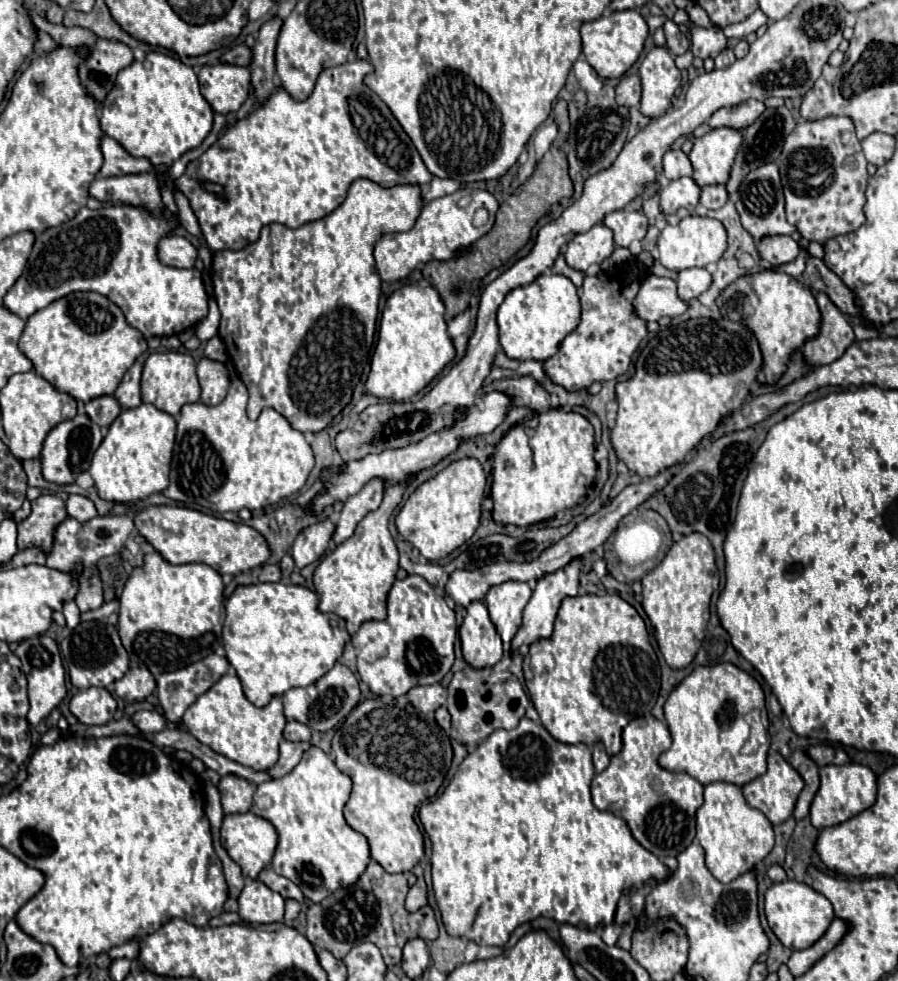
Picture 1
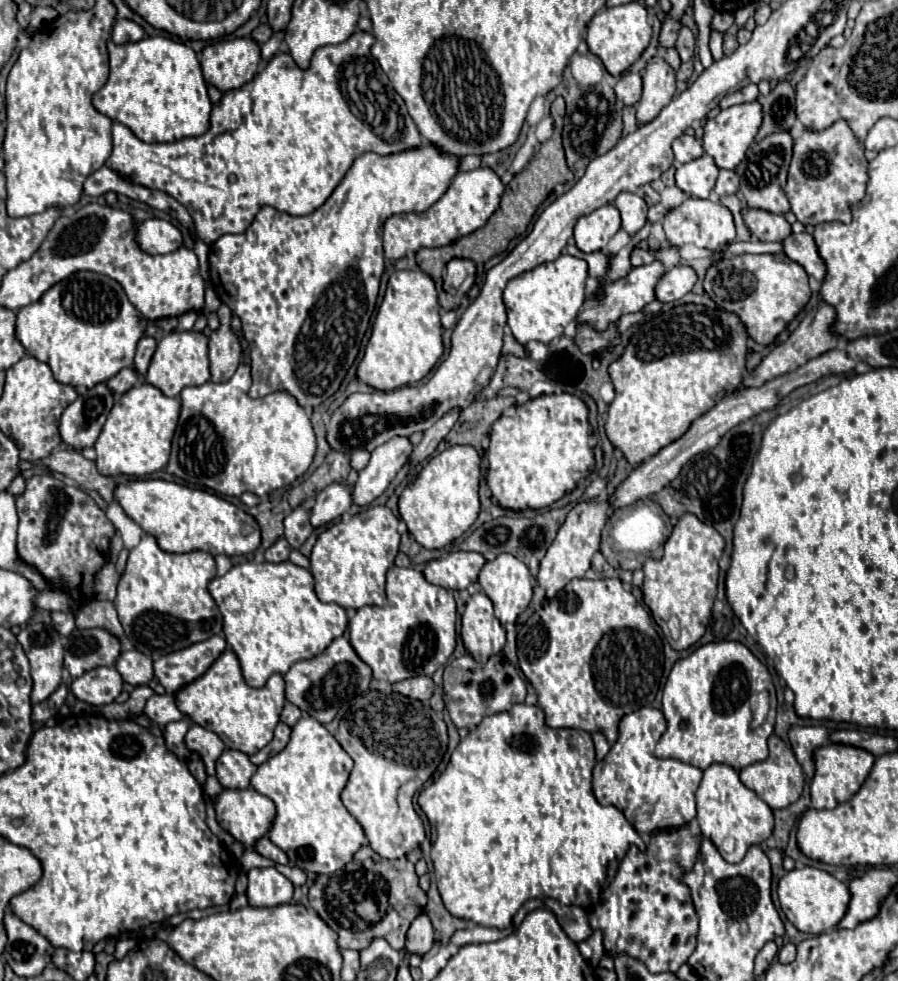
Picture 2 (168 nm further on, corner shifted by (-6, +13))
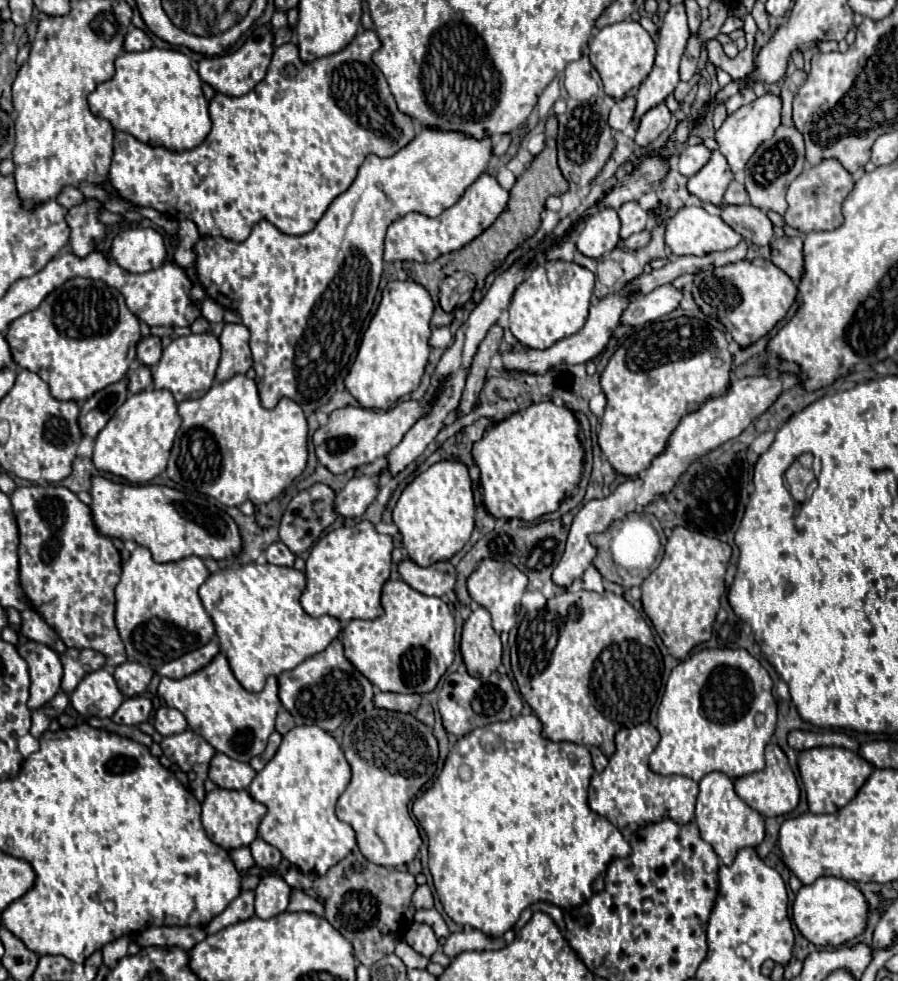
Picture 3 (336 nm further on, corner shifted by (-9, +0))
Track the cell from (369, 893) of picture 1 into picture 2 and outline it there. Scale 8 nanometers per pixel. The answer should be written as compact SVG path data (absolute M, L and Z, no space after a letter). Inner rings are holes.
M365 844L343 870L317 876L309 888L309 906L337 934L341 948L363 950L371 938L385 938L395 950L403 950L409 924L427 908L427 894L419 888L415 866L407 858L385 860Z

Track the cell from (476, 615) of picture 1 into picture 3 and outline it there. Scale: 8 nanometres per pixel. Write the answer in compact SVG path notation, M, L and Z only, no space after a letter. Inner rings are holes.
M484 607L472 611L470 617L466 619L462 627L460 653L468 673L480 679L488 679L488 675L496 671L496 667L500 665L502 655L500 635L492 629L490 615Z

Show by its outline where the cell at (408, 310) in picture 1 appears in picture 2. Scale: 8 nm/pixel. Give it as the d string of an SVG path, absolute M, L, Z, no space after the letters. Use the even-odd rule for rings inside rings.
M423 270L393 272L365 348L365 358L359 362L357 378L377 390L417 384L437 364L443 350L443 326L435 282Z

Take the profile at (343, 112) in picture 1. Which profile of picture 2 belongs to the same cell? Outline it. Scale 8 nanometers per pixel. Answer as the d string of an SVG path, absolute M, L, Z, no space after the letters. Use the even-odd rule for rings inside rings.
M355 32L347 42L343 44L337 44L337 46L323 46L323 48L317 48L313 60L311 60L311 66L309 70L299 70L299 66L293 62L293 58L289 54L277 54L275 58L271 58L265 68L261 70L261 74L257 74L249 84L245 84L243 88L239 90L229 90L223 94L223 100L221 104L213 106L213 114L211 114L211 126L209 130L203 134L203 136L197 136L197 138L183 138L179 142L171 142L171 144L147 144L143 140L139 140L127 126L115 122L113 124L113 152L107 160L107 166L121 172L121 174L127 174L127 176L133 176L137 184L141 186L147 186L147 188L155 188L155 190L163 190L167 194L171 194L175 200L179 200L187 210L189 214L193 216L193 222L195 222L195 232L197 236L205 242L205 244L213 244L217 238L221 238L223 234L241 234L245 232L253 218L257 216L257 212L261 210L261 206L273 206L281 212L287 212L291 216L303 216L303 214L311 214L313 210L317 210L331 194L333 190L337 188L337 184L343 180L345 172L351 168L353 160L365 152L375 152L375 154L381 154L381 156L389 156L389 154L395 154L395 152L403 152L403 150L411 150L411 148L419 148L423 144L421 140L421 134L413 122L413 118L409 116L407 108L405 108L405 102L401 100L401 96L393 90L389 78L385 76L385 72L381 70L381 66L377 64L377 60L371 56L371 46L373 46L375 38L367 32Z

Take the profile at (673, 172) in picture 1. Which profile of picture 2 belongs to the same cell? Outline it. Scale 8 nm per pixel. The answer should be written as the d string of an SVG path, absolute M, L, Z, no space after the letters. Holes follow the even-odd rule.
M679 136L675 142L673 142L673 152L675 152L675 160L685 164L685 162L691 162L699 156L703 156L703 148L701 144L695 140L695 136Z

